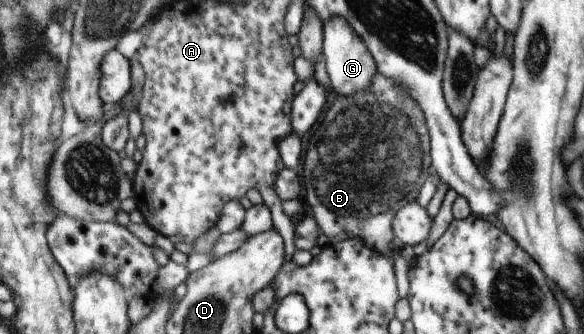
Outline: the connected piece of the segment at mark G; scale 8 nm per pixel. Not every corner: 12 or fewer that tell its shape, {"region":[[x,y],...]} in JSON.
{"region":[[346,18],[323,23],[332,88],[355,96],[371,86],[377,64]]}

